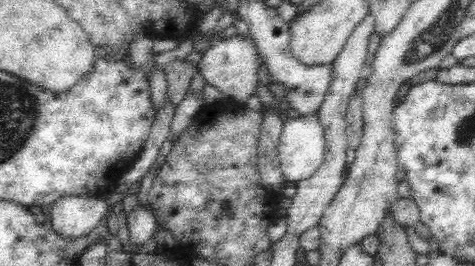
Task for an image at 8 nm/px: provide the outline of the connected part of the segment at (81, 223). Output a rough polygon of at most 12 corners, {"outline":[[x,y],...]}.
{"outline":[[61,196],[52,230],[64,240],[93,232],[107,209],[102,196]]}

